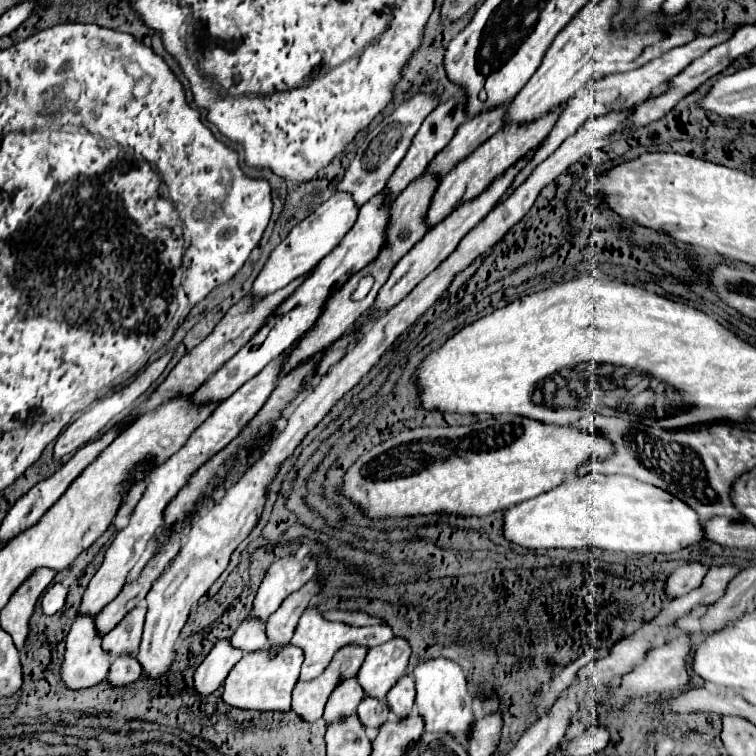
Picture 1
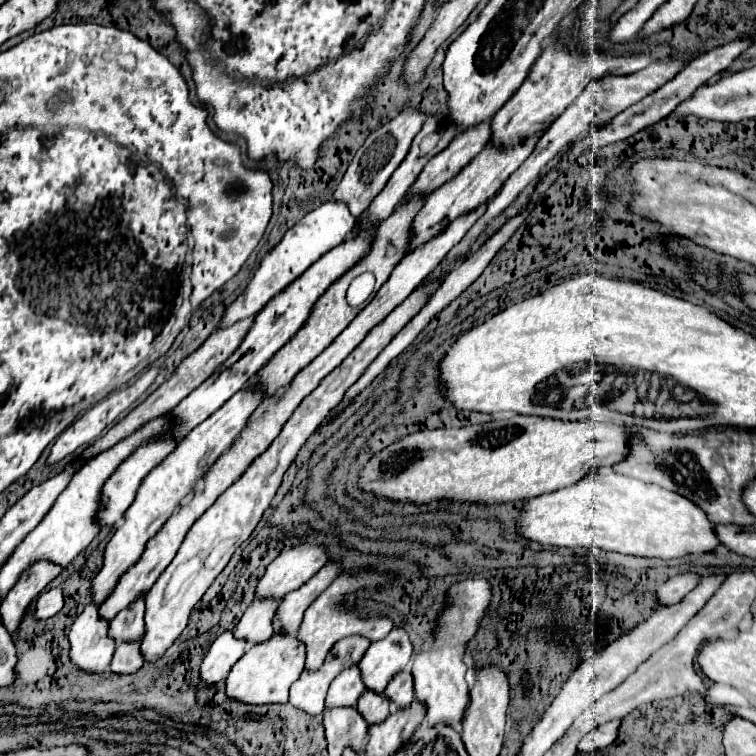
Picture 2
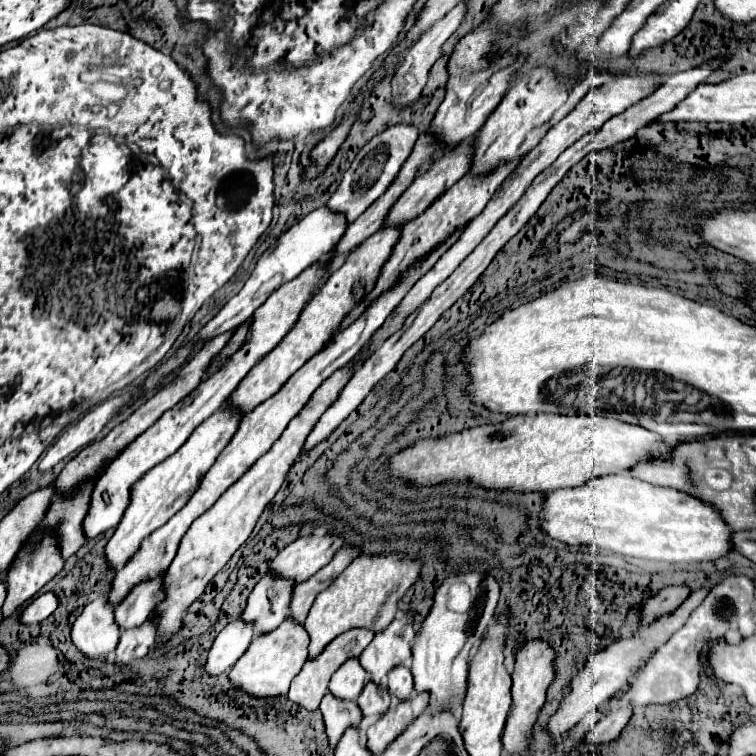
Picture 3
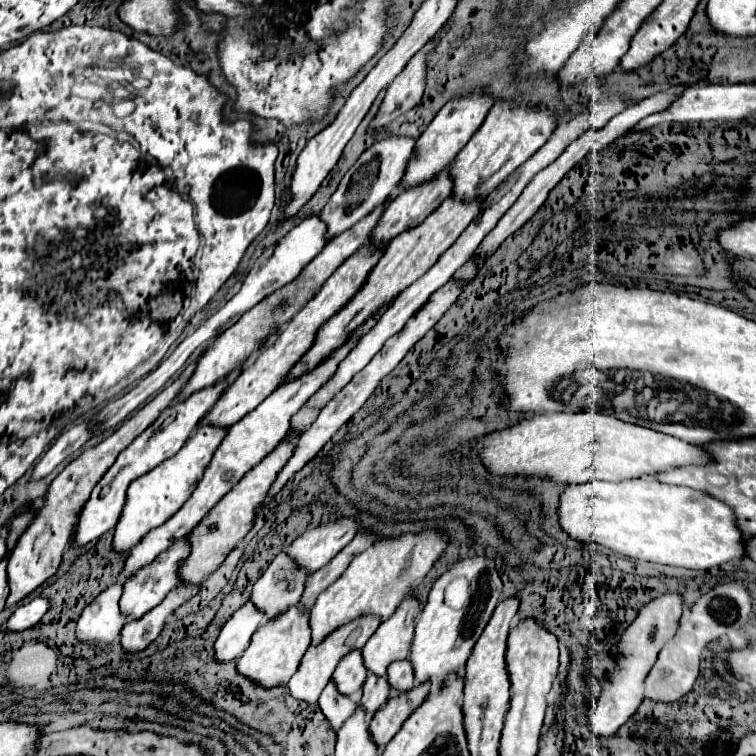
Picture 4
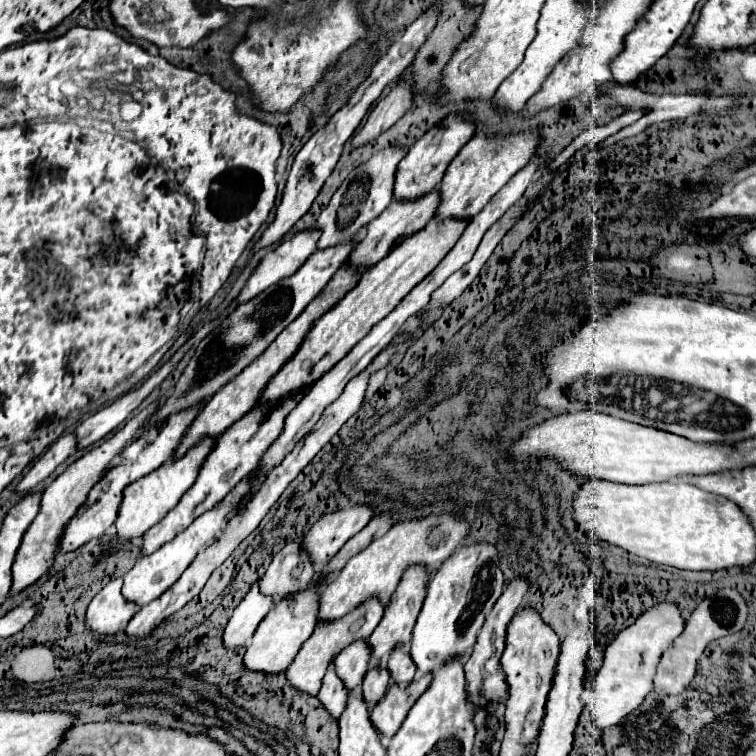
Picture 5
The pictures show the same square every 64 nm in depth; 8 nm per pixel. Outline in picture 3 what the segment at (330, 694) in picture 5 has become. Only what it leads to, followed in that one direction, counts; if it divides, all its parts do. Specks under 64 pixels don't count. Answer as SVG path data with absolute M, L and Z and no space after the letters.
M324 696L320 704L320 712L324 714L324 724L326 724L326 734L330 740L332 750L336 750L336 744L340 742L342 734L348 728L358 728L362 722L362 712L356 702L346 702L346 700L332 700L332 696Z

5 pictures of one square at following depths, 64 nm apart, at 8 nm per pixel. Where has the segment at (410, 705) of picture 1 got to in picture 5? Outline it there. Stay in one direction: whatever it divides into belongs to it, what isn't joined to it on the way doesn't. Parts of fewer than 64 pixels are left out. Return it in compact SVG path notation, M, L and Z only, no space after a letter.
M396 648L396 652L392 652L386 670L392 676L392 682L396 682L398 686L406 686L414 680L416 674L416 664L412 662L412 658L408 656L408 652L404 648Z

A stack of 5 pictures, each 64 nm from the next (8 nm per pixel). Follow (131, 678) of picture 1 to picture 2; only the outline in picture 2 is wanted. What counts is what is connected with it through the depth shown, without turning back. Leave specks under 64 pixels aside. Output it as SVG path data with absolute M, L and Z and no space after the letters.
M140 640L138 644L118 644L110 670L114 674L134 674L142 668L144 658L140 656Z

